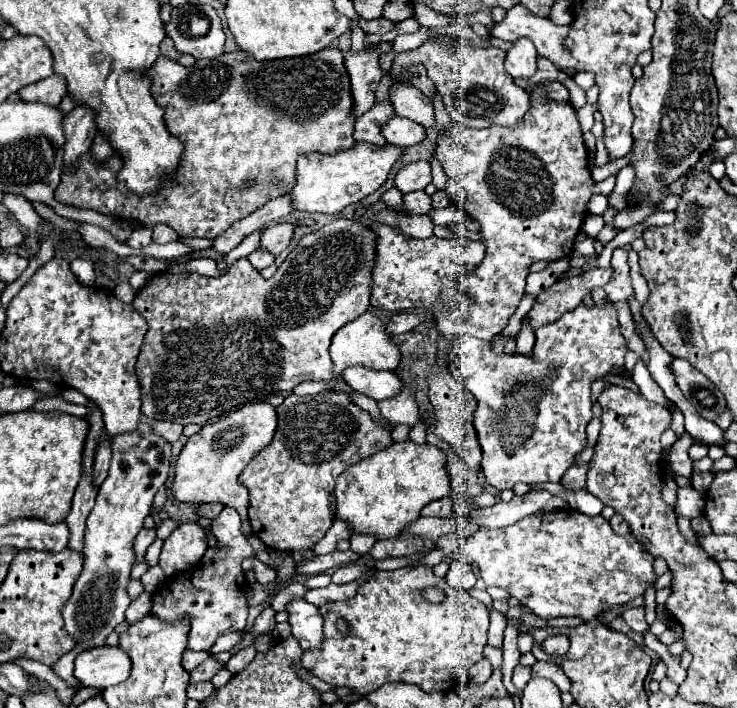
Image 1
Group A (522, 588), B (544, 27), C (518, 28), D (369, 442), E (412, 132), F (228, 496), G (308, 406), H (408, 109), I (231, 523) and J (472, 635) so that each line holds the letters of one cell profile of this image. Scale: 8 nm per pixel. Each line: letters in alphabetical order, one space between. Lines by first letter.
A
B C
D G
E
F
H
I
J

